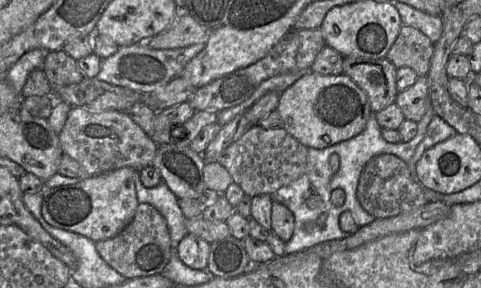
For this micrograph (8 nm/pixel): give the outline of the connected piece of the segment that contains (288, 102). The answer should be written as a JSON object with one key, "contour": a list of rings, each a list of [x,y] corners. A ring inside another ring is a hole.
{"contour":[[[307,72],[280,94],[276,108],[284,128],[291,136],[307,148],[324,149],[346,141],[361,133],[373,114],[366,94],[345,74],[320,75]]]}

